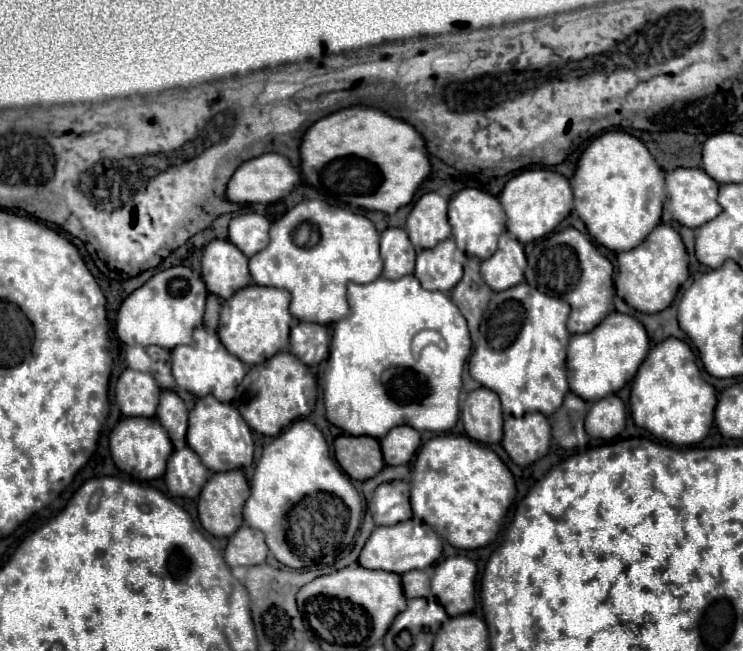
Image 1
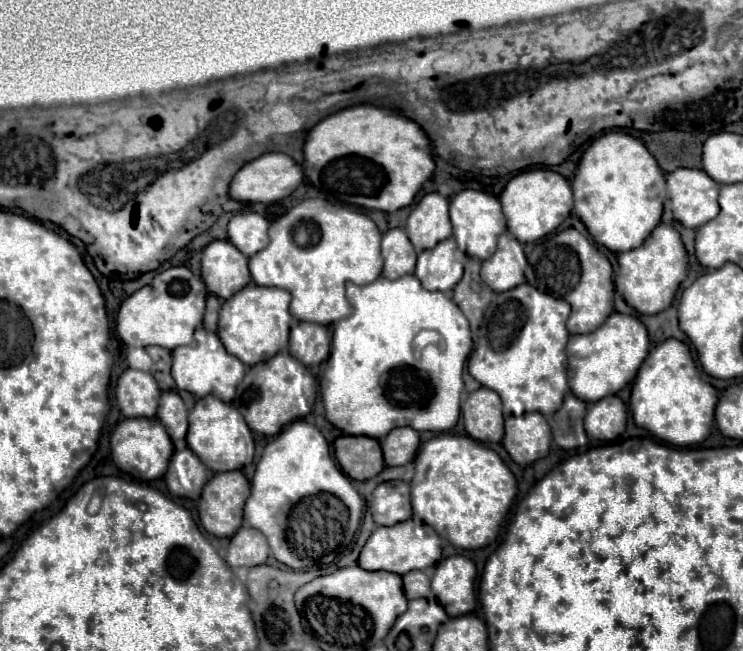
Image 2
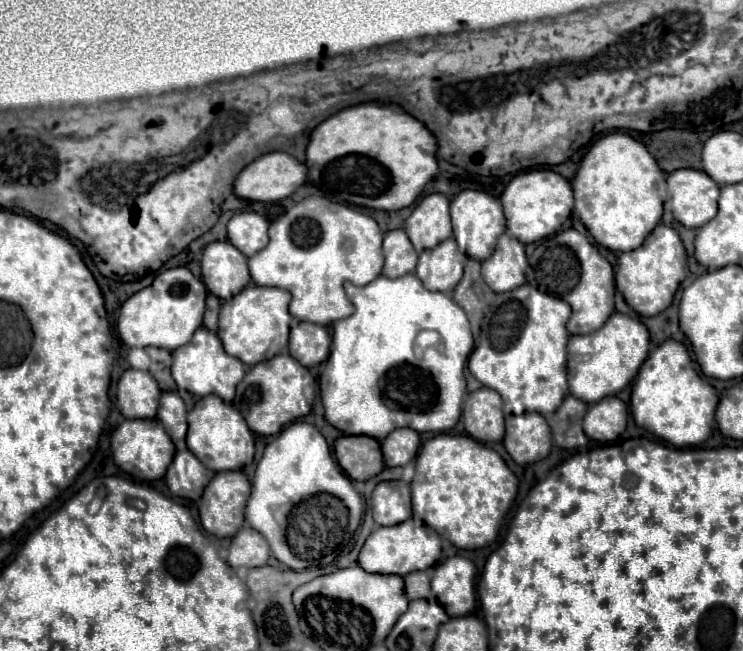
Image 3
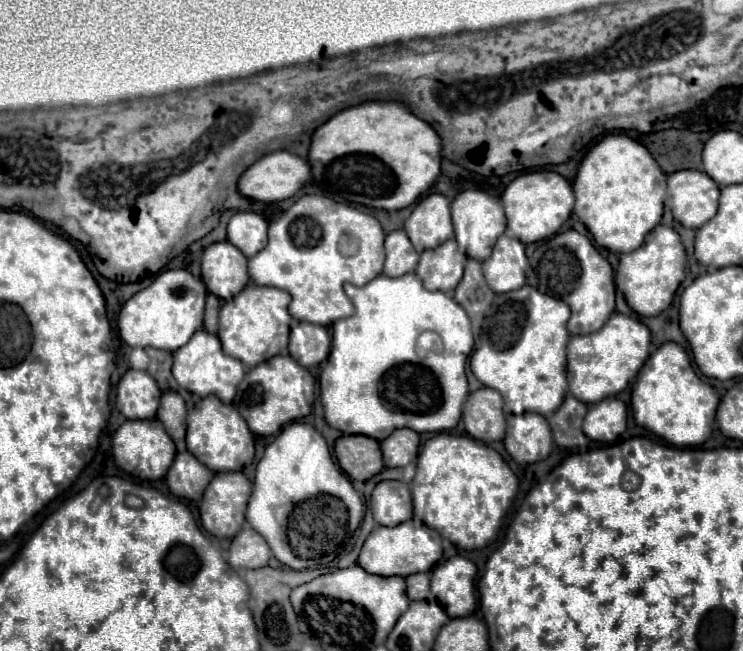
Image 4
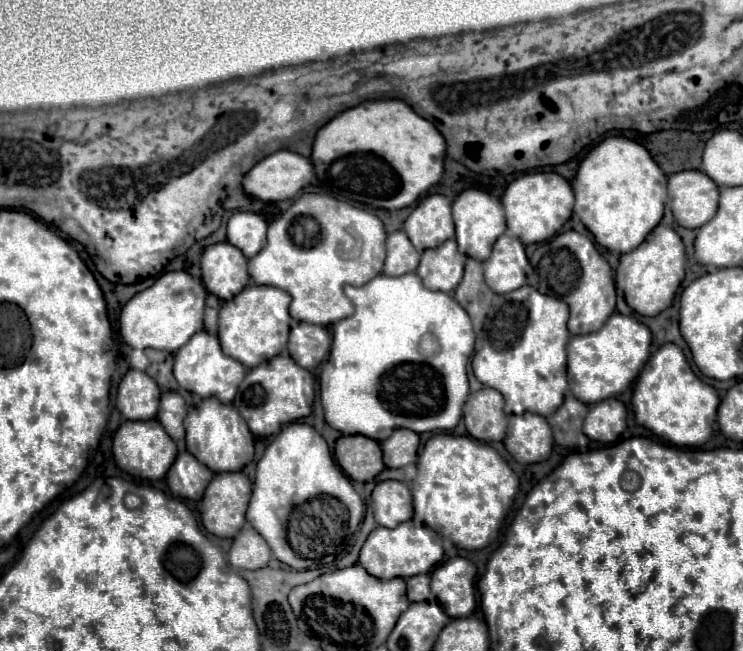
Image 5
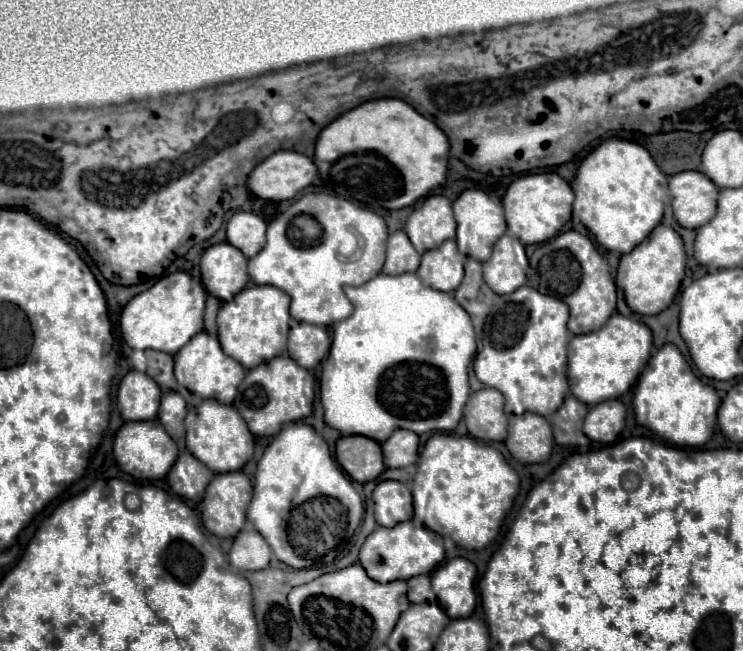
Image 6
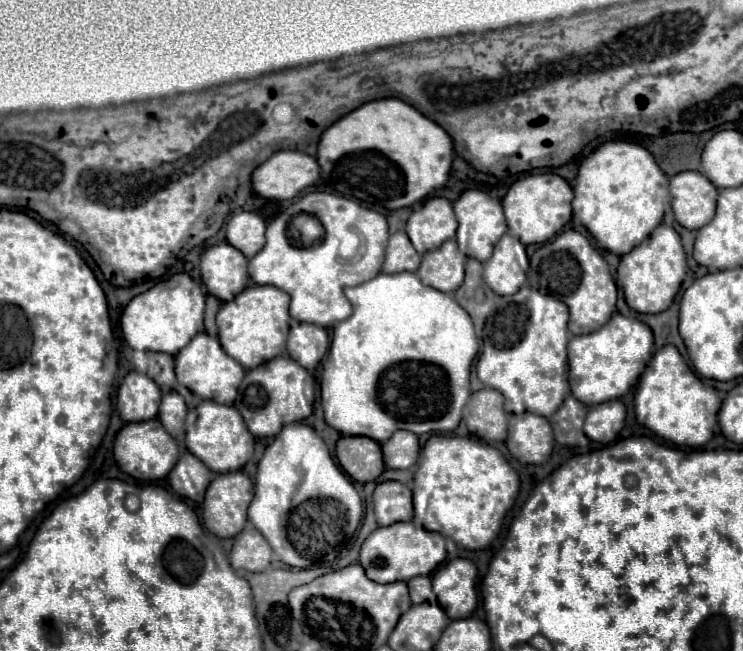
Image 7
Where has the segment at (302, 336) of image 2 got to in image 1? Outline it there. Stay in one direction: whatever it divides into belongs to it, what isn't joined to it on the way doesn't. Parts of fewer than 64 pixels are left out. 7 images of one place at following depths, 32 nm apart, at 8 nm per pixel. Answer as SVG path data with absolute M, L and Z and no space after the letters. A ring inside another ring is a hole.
M298 322L292 326L290 346L292 354L304 360L304 364L318 366L328 356L328 346L330 346L328 328L322 324Z

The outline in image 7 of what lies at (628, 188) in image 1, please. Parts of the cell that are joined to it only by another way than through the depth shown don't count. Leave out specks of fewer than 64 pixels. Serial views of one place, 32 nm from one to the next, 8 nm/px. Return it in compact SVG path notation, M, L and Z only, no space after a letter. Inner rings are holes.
M608 140L580 164L572 190L574 223L590 230L600 248L622 256L662 222L668 176L658 168L646 148L624 140Z

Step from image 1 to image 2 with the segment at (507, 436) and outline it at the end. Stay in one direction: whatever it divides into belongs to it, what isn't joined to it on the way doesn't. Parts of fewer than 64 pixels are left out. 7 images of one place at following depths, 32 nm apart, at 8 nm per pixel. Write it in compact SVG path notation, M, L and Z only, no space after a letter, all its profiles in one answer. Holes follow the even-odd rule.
M532 412L518 418L506 418L506 434L502 444L516 464L526 466L544 458L550 450L550 442L550 426L542 414Z

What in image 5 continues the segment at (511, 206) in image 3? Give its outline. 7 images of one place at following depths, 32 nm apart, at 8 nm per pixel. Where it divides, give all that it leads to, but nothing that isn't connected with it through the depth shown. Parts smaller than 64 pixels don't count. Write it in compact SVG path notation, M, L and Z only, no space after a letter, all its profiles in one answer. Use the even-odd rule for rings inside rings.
M532 172L522 174L508 184L502 196L502 204L506 210L508 232L514 234L522 244L534 244L552 238L562 228L562 224L572 216L574 192L568 180L564 180L556 172Z

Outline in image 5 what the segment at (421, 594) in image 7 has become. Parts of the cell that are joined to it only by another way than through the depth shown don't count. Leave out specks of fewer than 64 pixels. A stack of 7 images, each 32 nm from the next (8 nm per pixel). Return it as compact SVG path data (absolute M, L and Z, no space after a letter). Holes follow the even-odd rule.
M416 574L416 576L410 576L406 580L410 602L428 602L428 600L434 598L432 590L428 588L428 580L430 580L428 574Z

